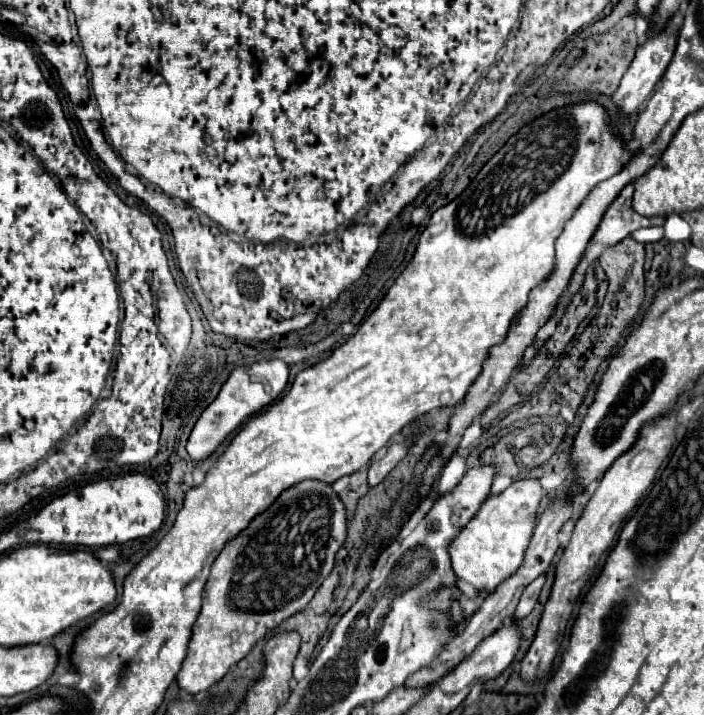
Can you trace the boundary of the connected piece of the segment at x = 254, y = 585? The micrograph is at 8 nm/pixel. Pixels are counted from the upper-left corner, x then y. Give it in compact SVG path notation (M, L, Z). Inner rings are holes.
M301 482L289 490L285 490L261 516L257 516L245 532L241 532L213 562L209 580L203 590L203 606L193 624L189 650L183 660L183 666L177 674L177 684L189 696L209 690L215 682L219 682L227 670L243 660L249 650L265 638L267 632L273 632L283 620L303 610L317 586L331 574L335 554L345 542L347 516L345 506L339 496L331 490L331 484L323 482Z

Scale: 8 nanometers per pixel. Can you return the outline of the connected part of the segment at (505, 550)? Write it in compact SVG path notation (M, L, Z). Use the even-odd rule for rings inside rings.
M517 480L505 492L483 500L477 514L449 544L451 566L457 578L473 584L479 592L493 592L501 580L509 578L521 566L521 558L535 530L535 516L545 490L537 480Z

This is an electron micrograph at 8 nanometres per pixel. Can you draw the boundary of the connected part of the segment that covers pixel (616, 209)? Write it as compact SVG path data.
M627 184L621 194L615 198L615 202L607 208L593 240L603 244L603 246L615 246L621 242L625 236L635 232L637 228L643 226L663 226L665 216L653 216L653 218L643 218L639 216L633 206L633 184Z

